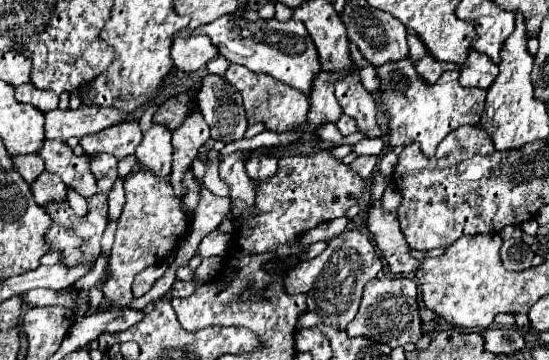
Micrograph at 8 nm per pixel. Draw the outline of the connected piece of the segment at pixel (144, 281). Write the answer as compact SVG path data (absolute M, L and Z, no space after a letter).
M162 263L162 265L152 265L152 267L144 269L142 273L138 273L136 279L134 279L134 285L132 285L132 293L134 293L134 297L142 297L142 295L146 295L146 293L152 289L154 281L160 279L160 277L166 273L166 269L168 269L168 265Z

